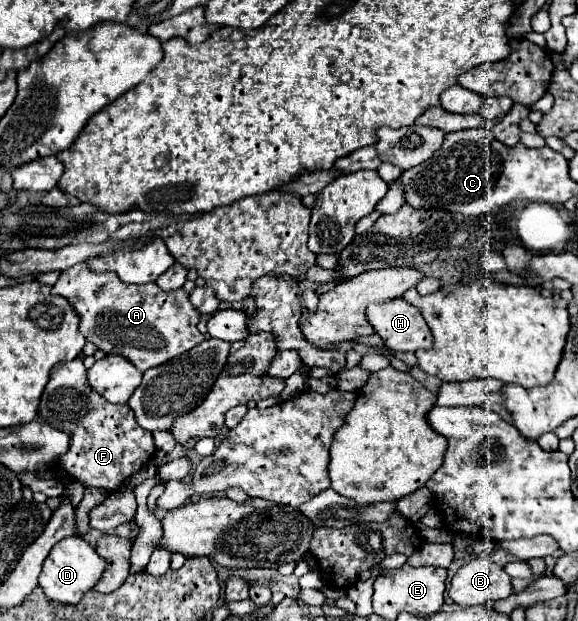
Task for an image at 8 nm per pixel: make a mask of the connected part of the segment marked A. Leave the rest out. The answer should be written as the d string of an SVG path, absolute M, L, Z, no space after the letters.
M80 263L64 271L52 291L66 297L82 315L80 331L86 341L92 341L86 342L82 350L84 357L92 356L97 347L104 353L116 351L130 359L140 371L146 371L190 351L204 341L204 335L196 327L200 315L192 307L184 289L166 293L156 287L156 283L128 285L120 281L116 273L94 273Z

